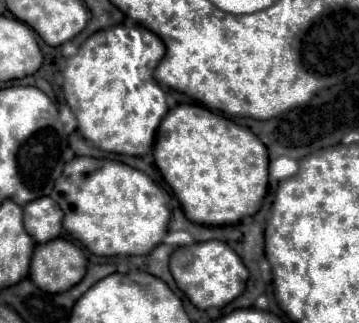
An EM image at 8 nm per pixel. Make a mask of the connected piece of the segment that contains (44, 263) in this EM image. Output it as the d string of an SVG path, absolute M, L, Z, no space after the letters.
M55 238L37 244L31 258L31 282L49 294L73 288L87 272L87 260L71 240Z

